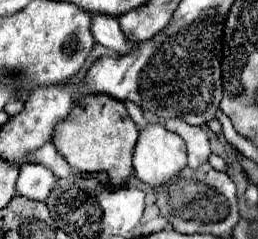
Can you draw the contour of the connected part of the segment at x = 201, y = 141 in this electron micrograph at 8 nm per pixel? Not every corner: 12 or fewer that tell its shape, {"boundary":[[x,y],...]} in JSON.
{"boundary":[[181,118],[165,122],[187,144],[189,168],[207,162],[211,148],[205,128]]}

